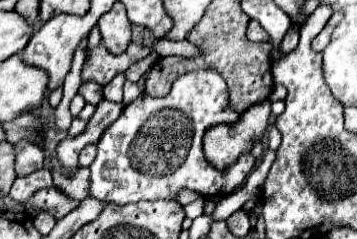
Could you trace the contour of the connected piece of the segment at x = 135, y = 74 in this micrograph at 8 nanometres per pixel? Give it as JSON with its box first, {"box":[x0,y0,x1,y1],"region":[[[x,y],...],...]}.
{"box":[125,53,160,83],"region":[[[151,53],[141,61],[134,63],[125,71],[126,79],[137,83],[139,79],[152,68],[152,65],[154,65],[158,59],[160,59],[159,55]]]}

